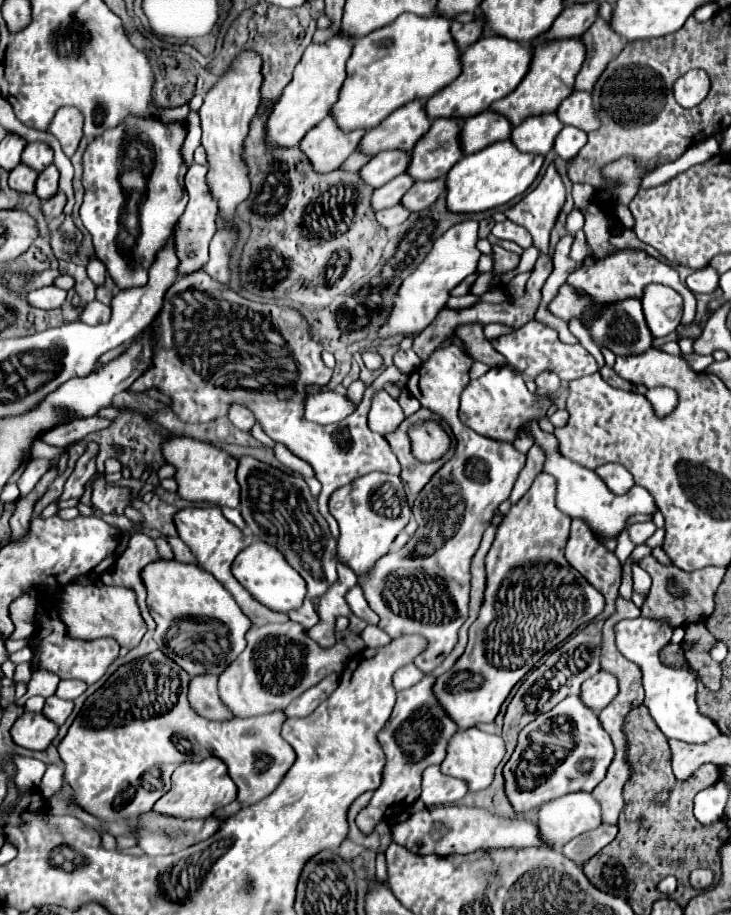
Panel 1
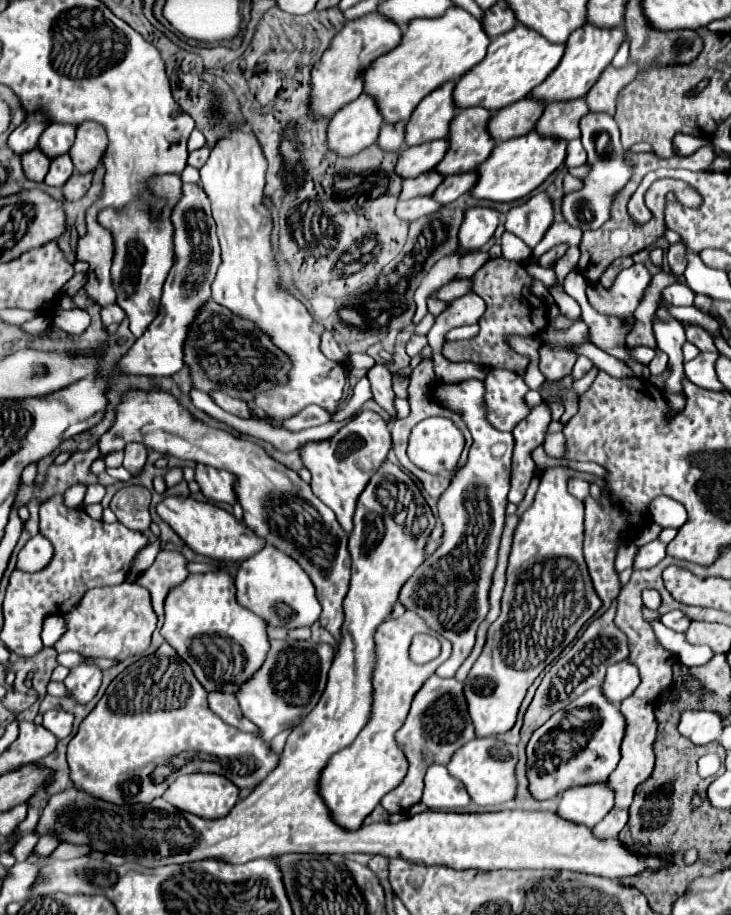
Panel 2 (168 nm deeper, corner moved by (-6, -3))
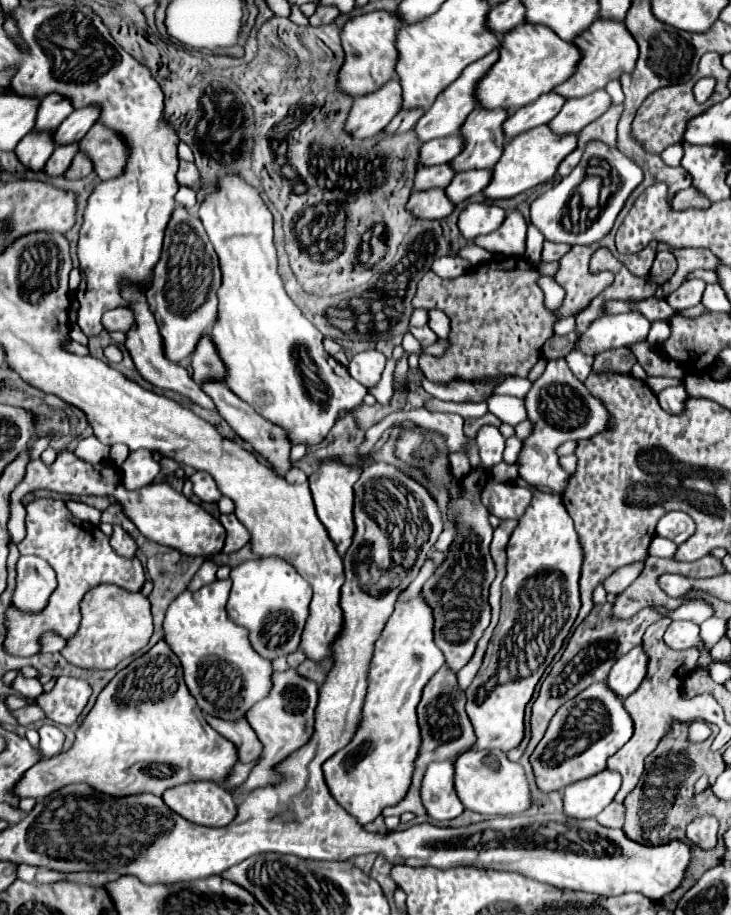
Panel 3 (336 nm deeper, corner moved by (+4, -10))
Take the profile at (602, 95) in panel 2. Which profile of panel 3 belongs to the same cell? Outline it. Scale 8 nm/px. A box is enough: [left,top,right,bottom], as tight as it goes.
[578,104,622,148]

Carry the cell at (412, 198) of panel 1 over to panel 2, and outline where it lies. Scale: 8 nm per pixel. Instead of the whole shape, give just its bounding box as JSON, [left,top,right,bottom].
[434,171,478,205]

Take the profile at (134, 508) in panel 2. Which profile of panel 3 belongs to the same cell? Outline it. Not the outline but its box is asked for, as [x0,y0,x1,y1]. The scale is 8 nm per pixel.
[110,526,138,556]

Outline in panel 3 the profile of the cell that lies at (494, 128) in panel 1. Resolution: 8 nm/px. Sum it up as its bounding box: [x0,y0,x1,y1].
[502,92,564,140]

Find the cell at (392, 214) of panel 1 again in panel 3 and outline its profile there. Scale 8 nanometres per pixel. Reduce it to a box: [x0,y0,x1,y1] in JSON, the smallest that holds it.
[406,188,454,220]

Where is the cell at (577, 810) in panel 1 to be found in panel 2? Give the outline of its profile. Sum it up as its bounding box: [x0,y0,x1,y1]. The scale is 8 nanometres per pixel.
[558,781,614,827]

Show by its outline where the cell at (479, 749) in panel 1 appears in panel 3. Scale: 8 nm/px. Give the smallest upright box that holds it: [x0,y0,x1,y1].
[454,748,530,816]

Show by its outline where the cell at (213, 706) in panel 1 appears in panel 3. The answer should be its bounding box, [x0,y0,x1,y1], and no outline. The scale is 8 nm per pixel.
[206,716,262,762]

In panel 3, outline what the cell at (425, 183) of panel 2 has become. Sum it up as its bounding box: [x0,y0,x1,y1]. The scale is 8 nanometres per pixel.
[412,164,454,192]

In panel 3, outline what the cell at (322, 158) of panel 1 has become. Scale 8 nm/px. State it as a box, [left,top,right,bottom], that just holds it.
[346,80,402,138]

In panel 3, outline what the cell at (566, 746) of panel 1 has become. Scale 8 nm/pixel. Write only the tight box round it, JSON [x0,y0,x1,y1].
[530,682,632,792]

